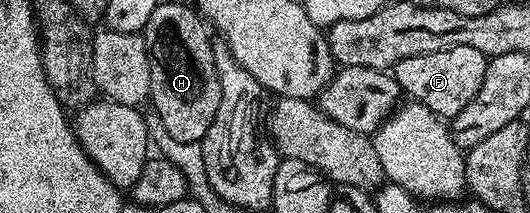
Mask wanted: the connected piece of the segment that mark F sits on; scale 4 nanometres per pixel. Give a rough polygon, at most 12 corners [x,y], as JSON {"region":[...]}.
{"region":[[452,46],[392,69],[411,101],[453,118],[476,98],[487,56]]}

